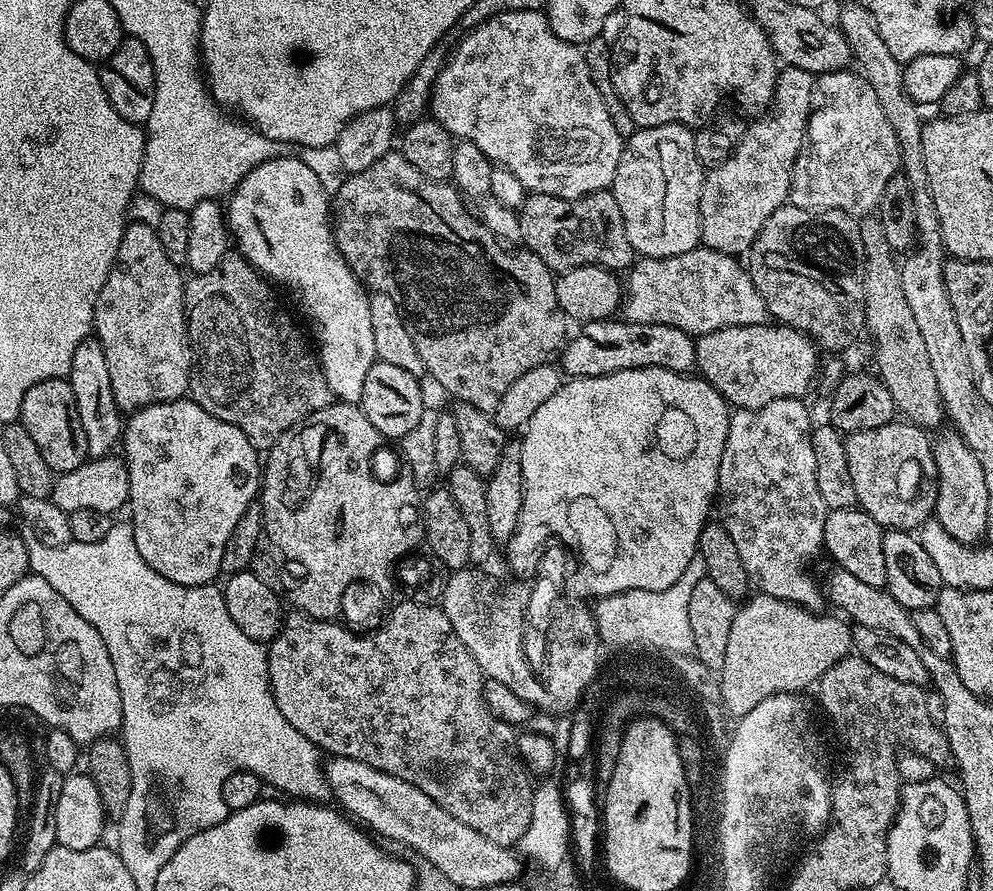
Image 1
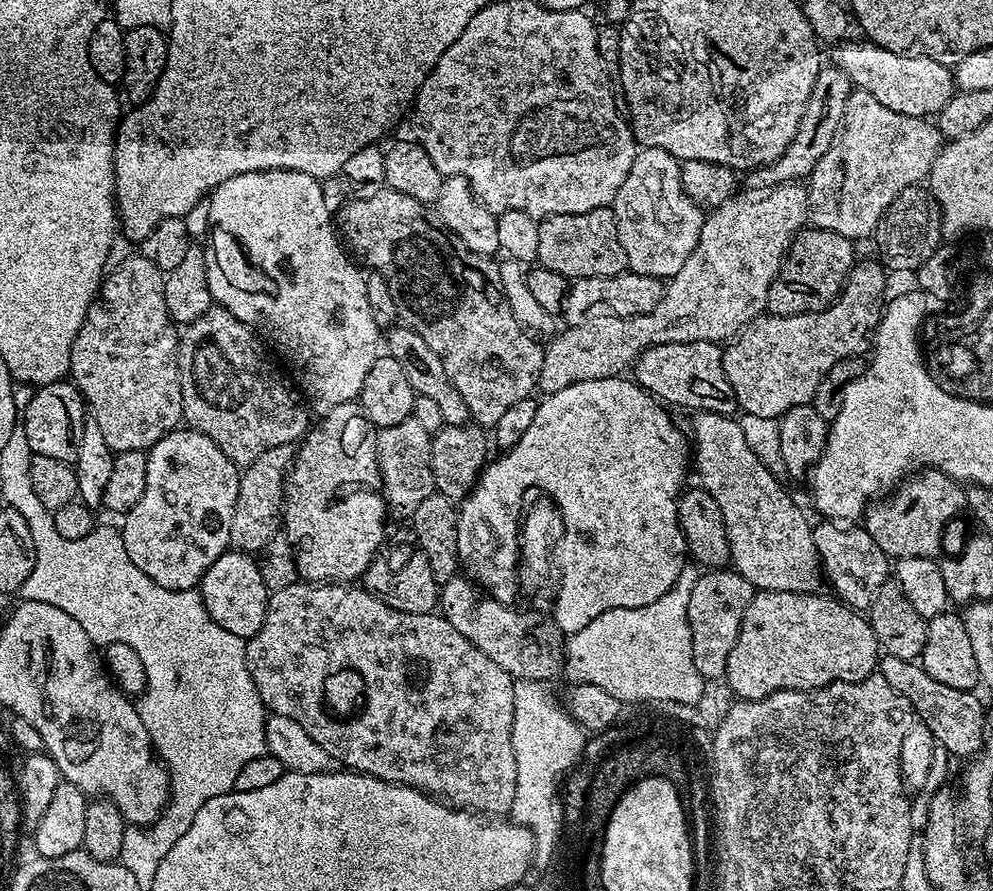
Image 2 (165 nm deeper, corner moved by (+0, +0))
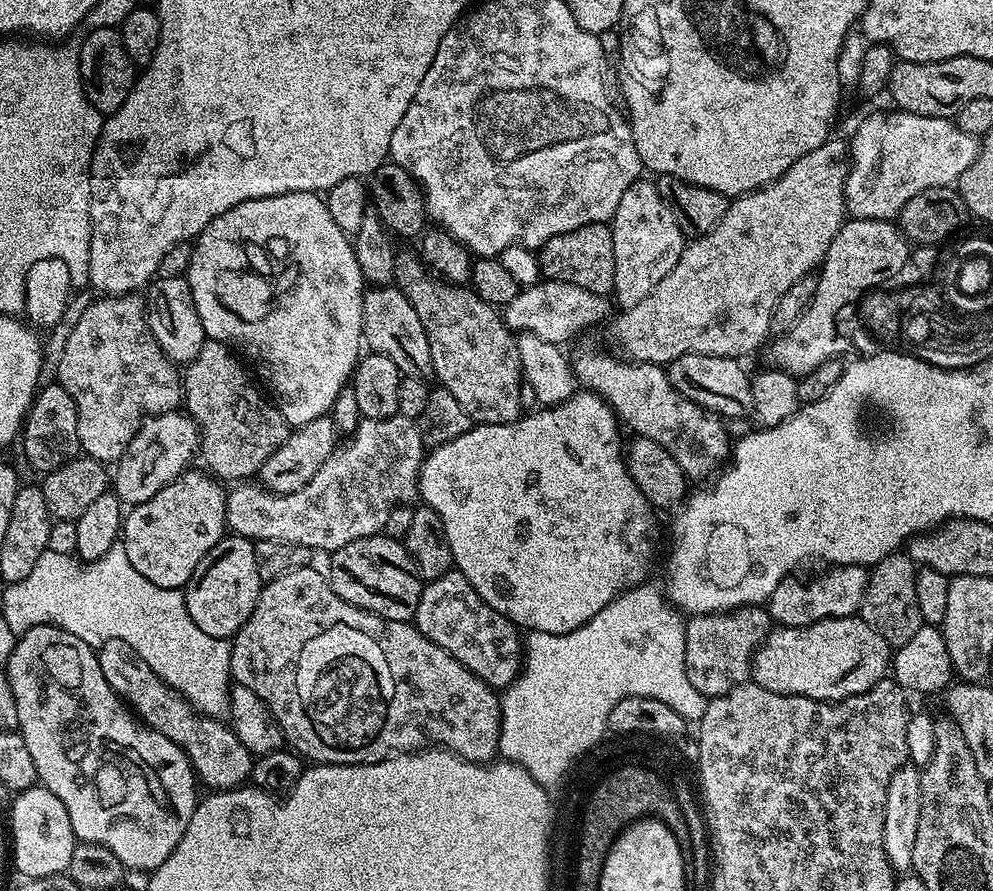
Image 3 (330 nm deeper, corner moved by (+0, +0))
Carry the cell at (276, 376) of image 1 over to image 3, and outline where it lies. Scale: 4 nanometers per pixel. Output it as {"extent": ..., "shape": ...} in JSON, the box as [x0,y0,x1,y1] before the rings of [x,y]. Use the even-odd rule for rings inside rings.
{"extent":[182,339,290,482],"shape":[[[205,339],[198,354],[183,369],[182,404],[187,415],[192,417],[196,427],[200,429],[198,452],[201,457],[204,455],[203,467],[221,481],[244,482],[255,477],[259,473],[262,462],[266,462],[266,458],[270,458],[270,454],[274,454],[274,450],[278,450],[278,446],[286,442],[290,429],[280,411],[267,399],[264,401],[260,397],[259,390],[252,385],[253,377],[249,369],[247,367],[244,369],[232,357],[232,352],[233,349],[221,341]]]}

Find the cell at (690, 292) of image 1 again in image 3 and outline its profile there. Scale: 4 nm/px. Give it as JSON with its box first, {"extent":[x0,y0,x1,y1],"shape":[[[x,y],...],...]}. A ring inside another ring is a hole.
{"extent":[502,279,613,346],"shape":[[[541,279],[537,284],[521,287],[514,302],[503,305],[502,319],[513,333],[537,335],[546,343],[564,346],[567,340],[574,339],[583,328],[599,320],[607,321],[613,315],[612,308],[613,301],[607,295],[591,292],[570,282]]]}

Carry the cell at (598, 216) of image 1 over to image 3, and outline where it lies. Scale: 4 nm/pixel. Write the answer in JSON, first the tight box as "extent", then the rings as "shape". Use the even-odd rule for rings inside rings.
{"extent":[538,223,614,294],"shape":[[[607,223],[578,226],[578,230],[558,234],[540,247],[538,257],[543,279],[570,282],[574,286],[601,294],[611,293],[614,289],[614,238]]]}

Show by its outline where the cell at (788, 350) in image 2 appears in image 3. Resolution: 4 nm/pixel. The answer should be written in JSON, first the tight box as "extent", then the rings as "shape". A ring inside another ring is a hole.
{"extent":[767,219,910,378],"shape":[[[845,219],[840,225],[824,262],[818,269],[816,293],[808,311],[796,319],[791,332],[777,336],[767,345],[767,363],[797,378],[810,374],[822,362],[843,357],[848,344],[840,340],[840,323],[869,292],[879,289],[899,274],[910,260],[910,241],[892,220]],[[773,343],[773,344],[772,344]],[[772,344],[772,345],[771,345]]]}

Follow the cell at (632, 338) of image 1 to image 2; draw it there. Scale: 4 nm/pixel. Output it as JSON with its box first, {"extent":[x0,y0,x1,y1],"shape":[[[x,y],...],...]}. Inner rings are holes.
{"extent":[634,342,737,416],"shape":[[[666,342],[648,348],[634,365],[634,379],[641,388],[665,405],[677,404],[680,408],[692,408],[696,412],[713,412],[732,416],[737,411],[734,390],[726,382],[726,370],[722,370],[722,348],[719,343]]]}

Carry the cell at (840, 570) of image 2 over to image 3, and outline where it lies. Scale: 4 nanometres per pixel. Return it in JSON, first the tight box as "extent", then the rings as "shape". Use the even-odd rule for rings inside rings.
{"extent":[767,564,869,628],"shape":[[[837,564],[814,577],[809,584],[799,580],[796,574],[782,578],[767,602],[768,615],[777,625],[786,628],[804,628],[819,620],[857,615],[866,594],[868,573],[869,569],[859,564]]]}

